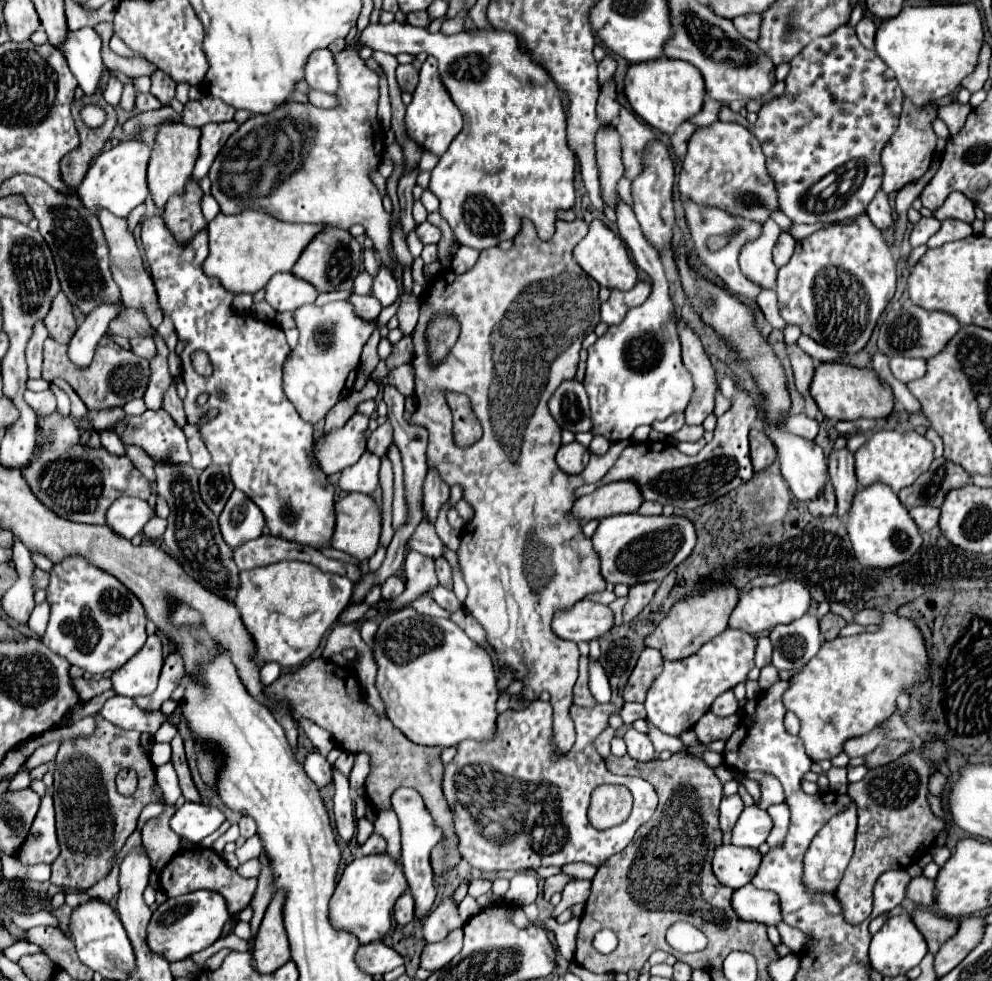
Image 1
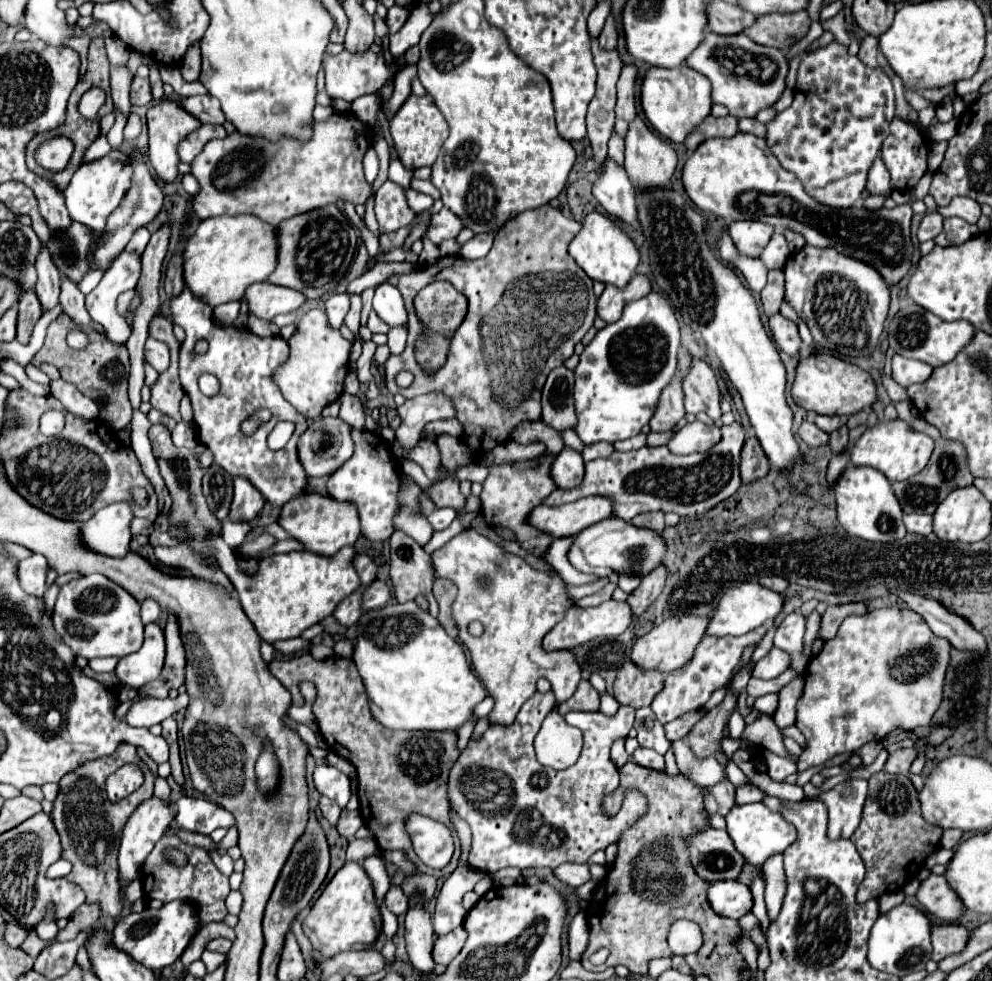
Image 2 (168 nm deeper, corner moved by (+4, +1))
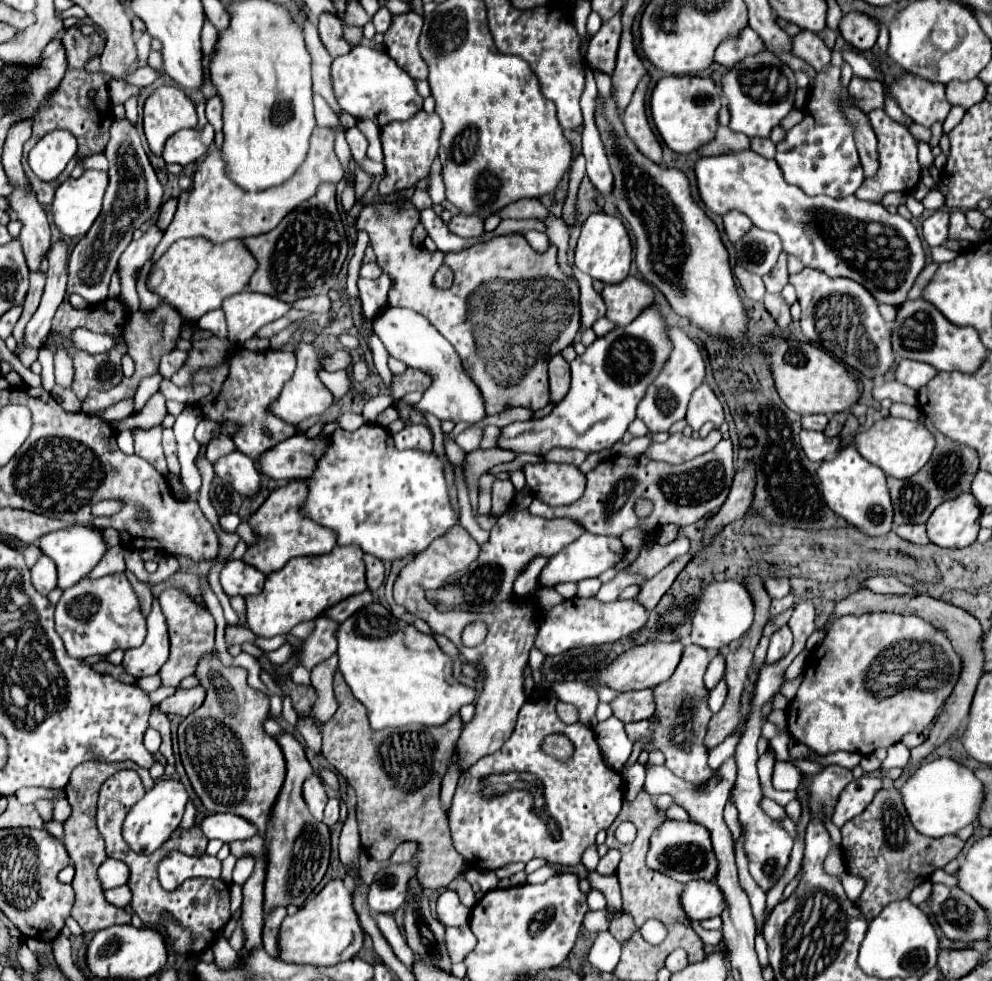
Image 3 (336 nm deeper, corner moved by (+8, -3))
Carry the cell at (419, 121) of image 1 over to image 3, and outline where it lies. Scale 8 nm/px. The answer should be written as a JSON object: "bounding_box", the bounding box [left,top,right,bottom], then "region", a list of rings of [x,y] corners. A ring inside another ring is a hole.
{"bounding_box":[379,111,441,195],"region":[[[419,111],[415,119],[409,119],[407,123],[389,123],[381,129],[381,143],[383,143],[383,155],[385,155],[385,175],[379,183],[381,195],[397,195],[399,191],[405,191],[413,187],[417,181],[429,175],[433,159],[437,157],[439,149],[439,135],[441,135],[441,119],[435,113]]]}

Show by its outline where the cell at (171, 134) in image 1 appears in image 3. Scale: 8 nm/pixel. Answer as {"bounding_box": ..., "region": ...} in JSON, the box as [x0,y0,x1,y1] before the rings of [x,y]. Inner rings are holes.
{"bounding_box":[143,87,197,155],"region":[[[159,87],[145,99],[143,109],[145,137],[155,155],[161,155],[163,143],[179,129],[193,129],[197,113],[191,99],[179,87]]]}

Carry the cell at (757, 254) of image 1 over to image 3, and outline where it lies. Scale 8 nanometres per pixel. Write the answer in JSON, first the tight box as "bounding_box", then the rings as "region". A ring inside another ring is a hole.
{"bounding_box":[723,209,753,243],"region":[[[731,209],[727,215],[723,215],[723,225],[725,225],[725,233],[727,233],[729,241],[735,243],[745,235],[745,231],[751,229],[753,223],[745,213],[741,213],[737,209]]]}

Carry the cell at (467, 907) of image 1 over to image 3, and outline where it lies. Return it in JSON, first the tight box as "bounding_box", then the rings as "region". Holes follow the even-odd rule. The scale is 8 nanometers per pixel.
{"bounding_box":[449,873,475,905],"region":[[[461,873],[459,877],[455,877],[455,881],[449,883],[449,889],[455,891],[455,893],[461,897],[461,901],[463,901],[465,905],[473,905],[473,903],[475,903],[475,899],[473,899],[473,891],[471,891],[469,881],[465,879],[465,873]]]}

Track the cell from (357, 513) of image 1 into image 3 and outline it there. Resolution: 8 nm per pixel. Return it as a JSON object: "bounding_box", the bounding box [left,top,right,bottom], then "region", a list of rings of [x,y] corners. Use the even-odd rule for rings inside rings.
{"bounding_box":[243,481,337,575],"region":[[[291,481],[275,491],[261,503],[261,507],[249,517],[249,525],[253,533],[259,537],[255,545],[249,545],[243,561],[265,575],[281,569],[289,559],[293,557],[303,557],[303,555],[319,555],[319,553],[329,553],[337,543],[335,543],[335,533],[327,531],[325,527],[319,527],[311,523],[309,519],[303,519],[299,515],[299,499],[307,495],[307,489],[303,487],[301,481]]]}

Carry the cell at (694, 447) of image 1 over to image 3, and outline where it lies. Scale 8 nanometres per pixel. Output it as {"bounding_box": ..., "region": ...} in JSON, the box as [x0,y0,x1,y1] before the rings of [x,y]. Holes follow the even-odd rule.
{"bounding_box":[645,429,721,463],"region":[[[713,429],[705,439],[703,437],[687,437],[683,433],[671,435],[665,443],[651,443],[645,455],[653,461],[665,461],[665,463],[685,463],[709,449],[713,449],[721,441],[721,435],[717,429]]]}

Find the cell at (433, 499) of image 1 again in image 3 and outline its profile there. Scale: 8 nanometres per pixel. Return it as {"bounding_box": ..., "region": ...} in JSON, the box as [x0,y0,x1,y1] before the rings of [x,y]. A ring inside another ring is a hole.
{"bounding_box":[393,425,433,449],"region":[[[407,425],[403,431],[393,435],[393,441],[401,449],[431,449],[433,435],[427,425]]]}

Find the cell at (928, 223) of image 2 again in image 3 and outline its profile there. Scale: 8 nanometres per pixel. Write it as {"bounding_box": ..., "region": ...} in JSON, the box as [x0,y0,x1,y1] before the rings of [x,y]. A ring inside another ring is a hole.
{"bounding_box":[923,209,949,247],"region":[[[939,209],[935,211],[935,215],[923,221],[923,237],[931,247],[943,245],[947,241],[947,231],[949,231],[949,211]]]}

